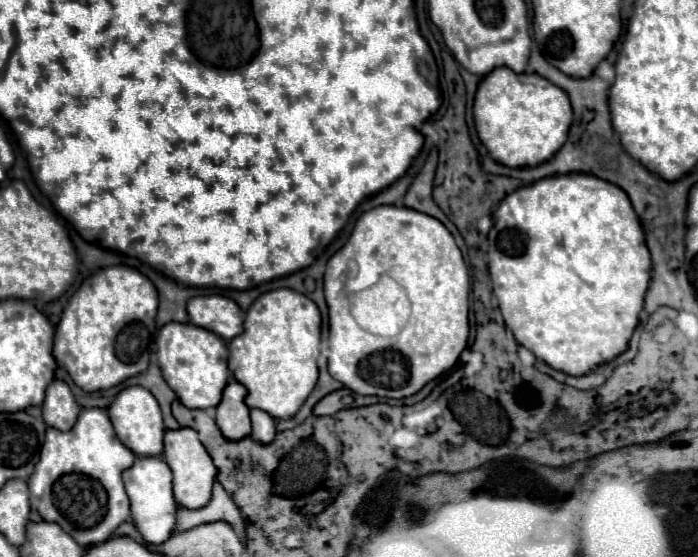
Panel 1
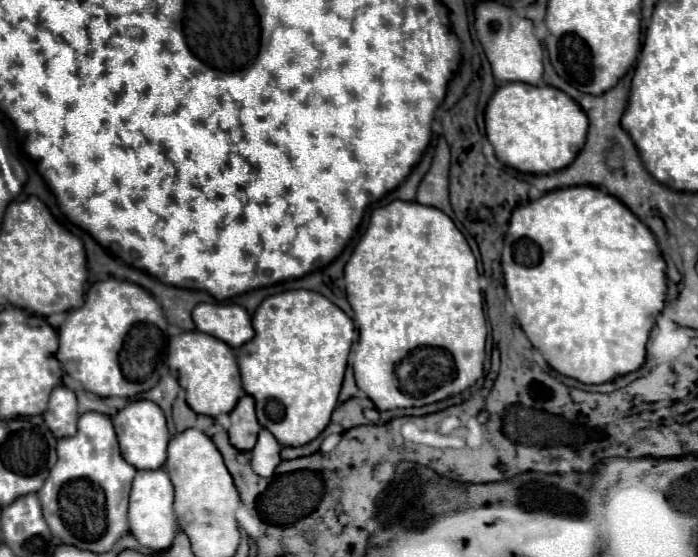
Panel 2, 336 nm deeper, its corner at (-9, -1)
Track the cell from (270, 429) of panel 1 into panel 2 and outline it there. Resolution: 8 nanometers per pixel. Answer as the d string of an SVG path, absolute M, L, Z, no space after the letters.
M261 430L255 448L251 450L253 458L251 458L251 466L259 476L273 476L277 464L281 462L281 446L275 440L275 436L269 430Z

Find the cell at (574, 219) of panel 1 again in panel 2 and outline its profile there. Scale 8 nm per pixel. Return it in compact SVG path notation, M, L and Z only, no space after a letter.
M571 186L519 206L505 234L501 264L515 316L553 370L583 384L603 384L643 366L649 332L665 302L665 260L653 232L615 196L593 186Z

